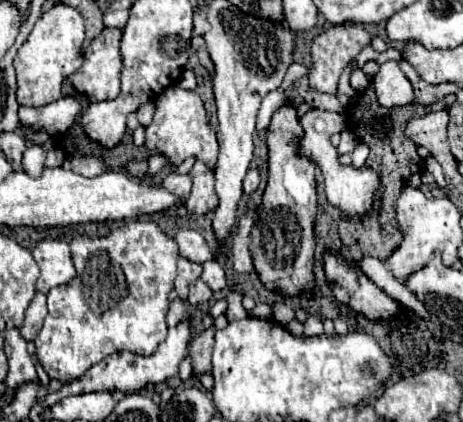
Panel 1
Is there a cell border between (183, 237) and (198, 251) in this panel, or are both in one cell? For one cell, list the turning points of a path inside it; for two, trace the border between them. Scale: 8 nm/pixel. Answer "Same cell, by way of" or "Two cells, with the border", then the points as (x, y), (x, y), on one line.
Same cell, by way of (193, 250)

